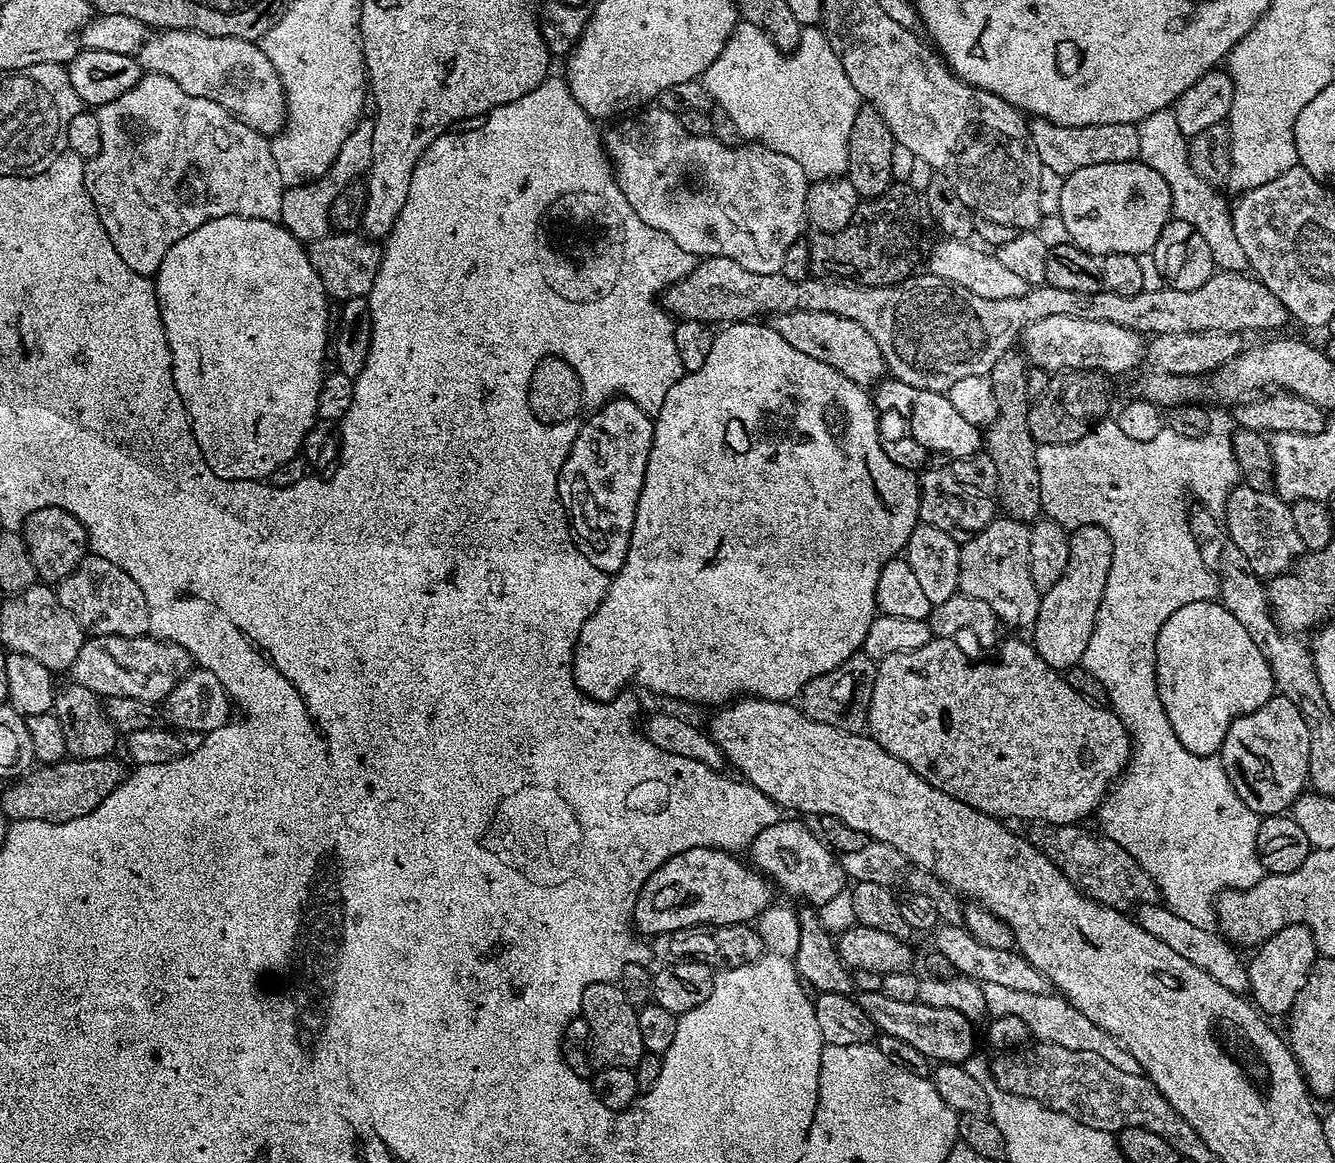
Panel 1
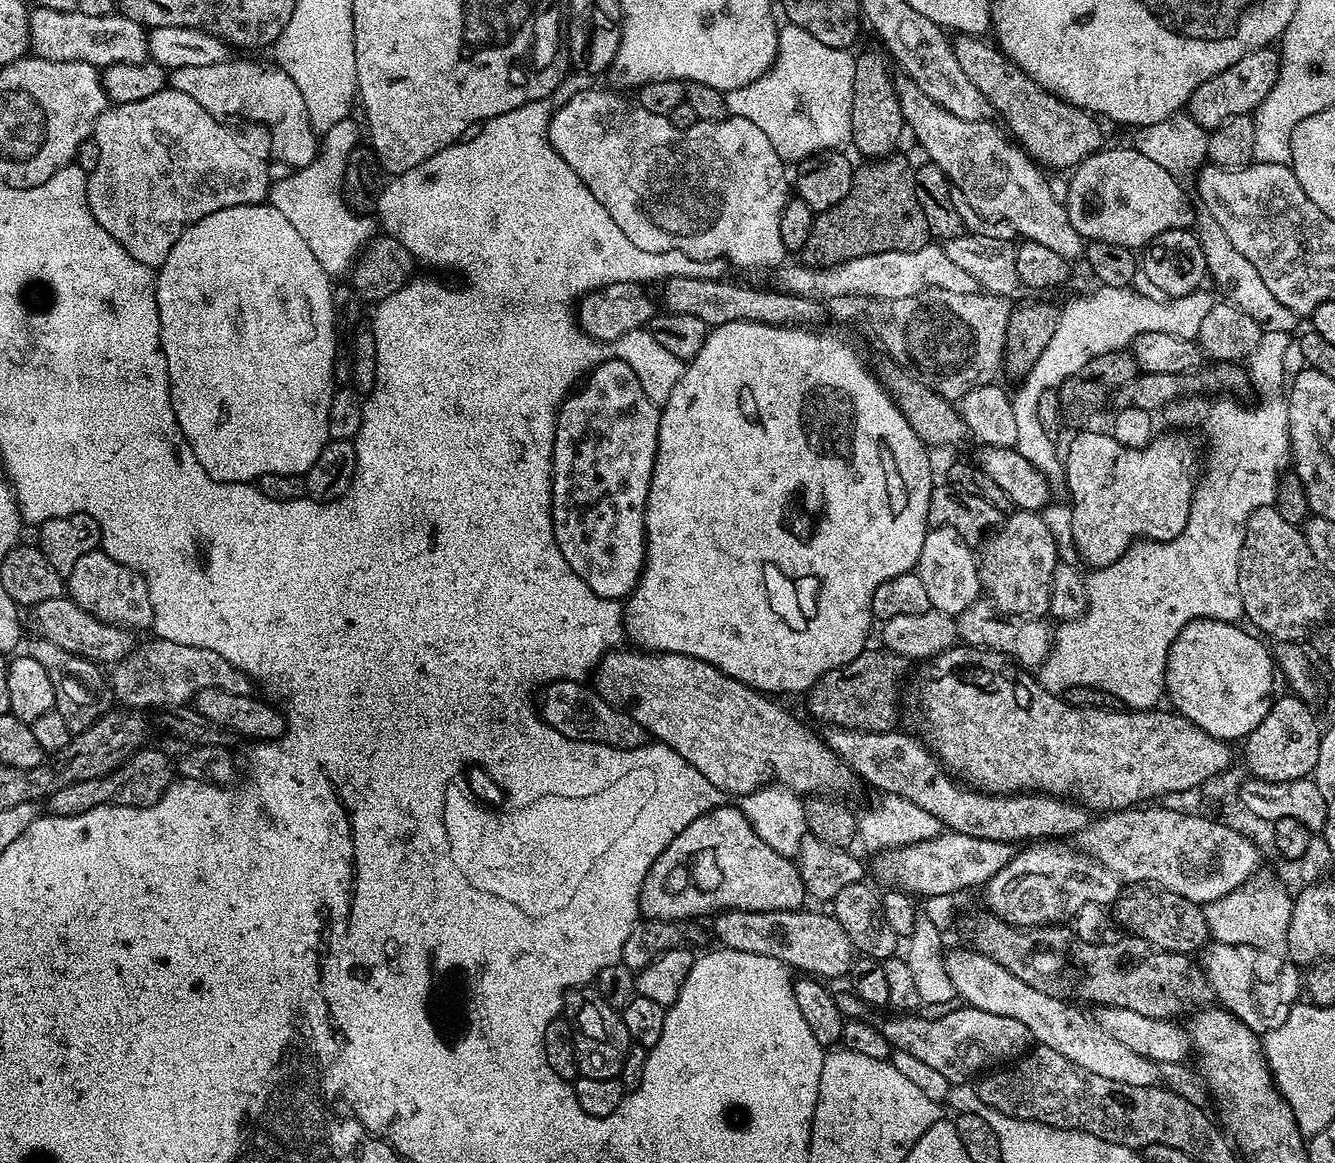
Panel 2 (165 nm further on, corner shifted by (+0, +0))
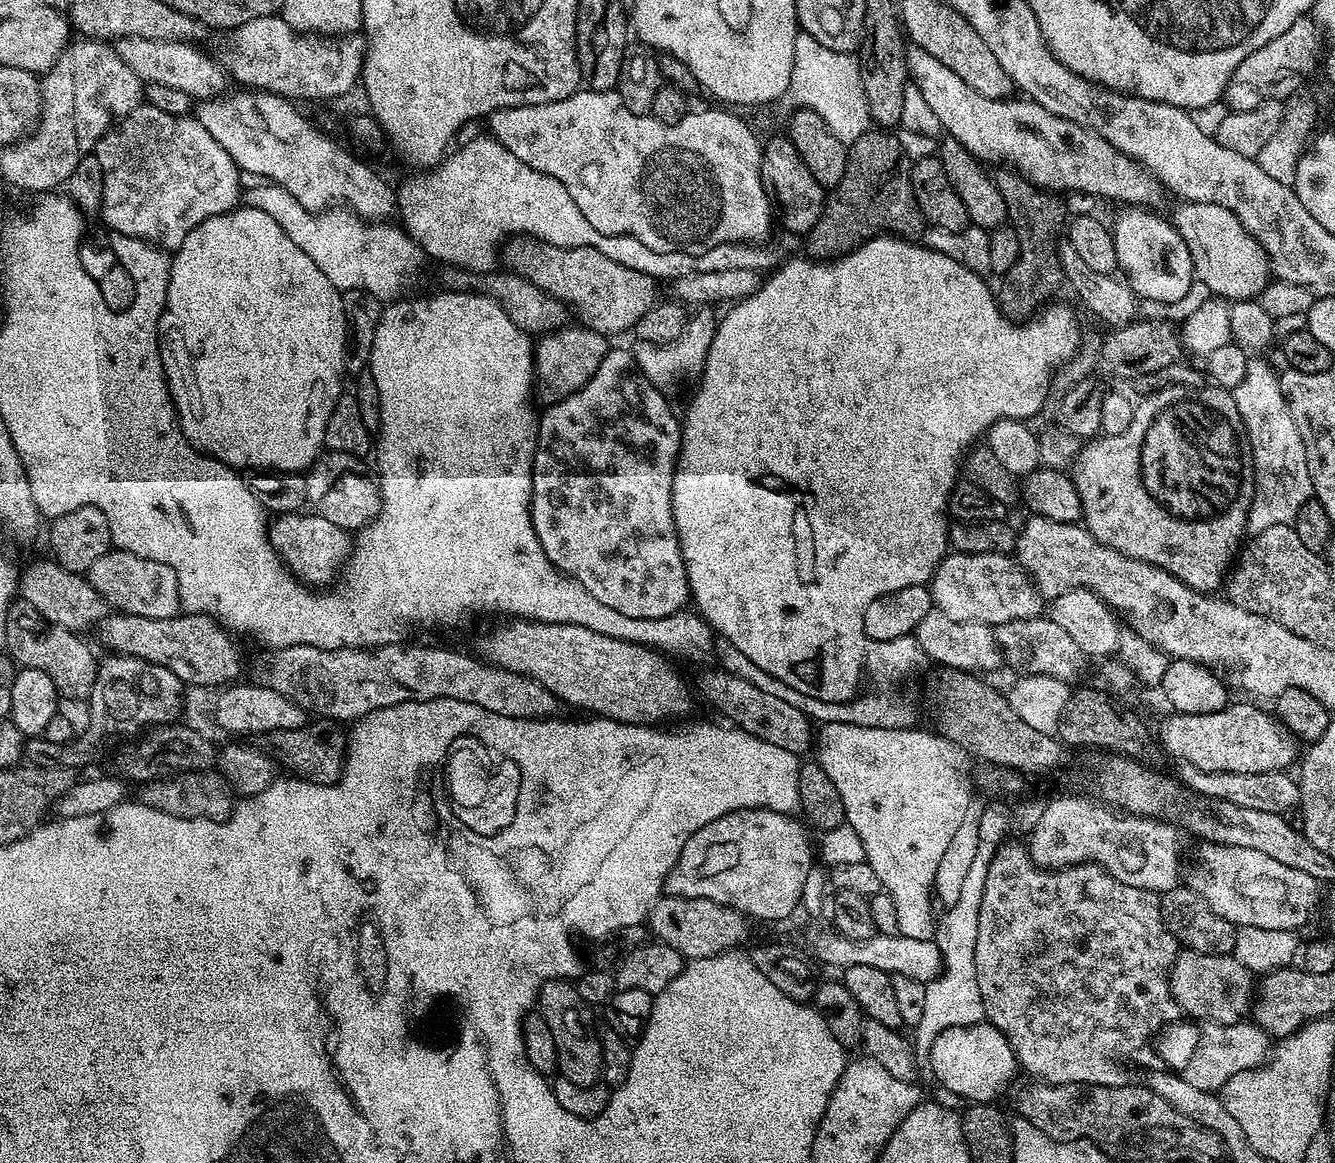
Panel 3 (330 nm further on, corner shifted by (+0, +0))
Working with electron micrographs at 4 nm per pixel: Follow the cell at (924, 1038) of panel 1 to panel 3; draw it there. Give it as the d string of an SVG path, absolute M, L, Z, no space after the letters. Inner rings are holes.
M981 1022L970 1026L954 1026L950 1030L942 1030L938 1038L934 1038L934 1046L930 1050L926 1061L927 1067L932 1067L936 1080L948 1092L968 1100L972 1104L991 1104L999 1101L999 1096L1008 1088L1008 1083L1018 1073L1016 1055L1010 1046L1010 1042L992 1024Z

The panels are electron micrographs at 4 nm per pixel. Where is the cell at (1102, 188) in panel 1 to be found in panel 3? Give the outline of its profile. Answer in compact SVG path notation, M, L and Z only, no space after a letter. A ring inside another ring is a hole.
M1186 200L1177 203L1177 208L1170 213L1174 230L1182 234L1182 242L1186 242L1186 250L1190 250L1192 271L1199 279L1210 286L1213 297L1220 297L1227 302L1251 300L1259 297L1260 293L1270 283L1268 256L1262 246L1238 222L1238 218L1226 206L1214 206L1214 202L1194 202Z

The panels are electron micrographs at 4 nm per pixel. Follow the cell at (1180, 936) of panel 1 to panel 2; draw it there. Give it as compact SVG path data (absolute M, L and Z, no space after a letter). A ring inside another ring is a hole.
M1212 942L1199 953L1198 963L1204 969L1215 999L1257 1034L1274 1030L1274 1026L1282 1026L1282 1022L1286 1022L1286 1014L1290 1014L1290 1010L1301 999L1301 969L1291 960L1275 952L1263 952L1261 948L1254 946L1234 946Z

